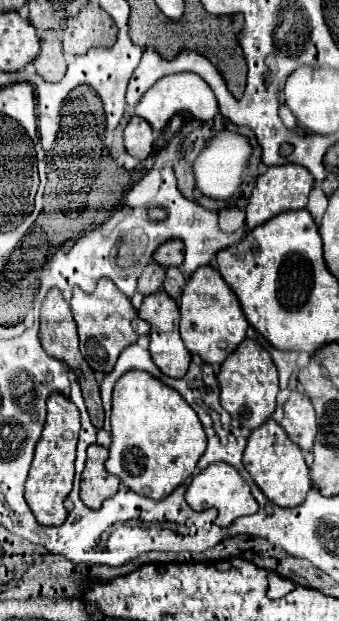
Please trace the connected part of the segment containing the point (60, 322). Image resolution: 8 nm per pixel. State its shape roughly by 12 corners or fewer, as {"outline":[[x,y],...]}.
{"outline":[[50,290],[40,310],[48,356],[78,376],[90,420],[104,424],[92,368],[80,356],[70,304]]}

